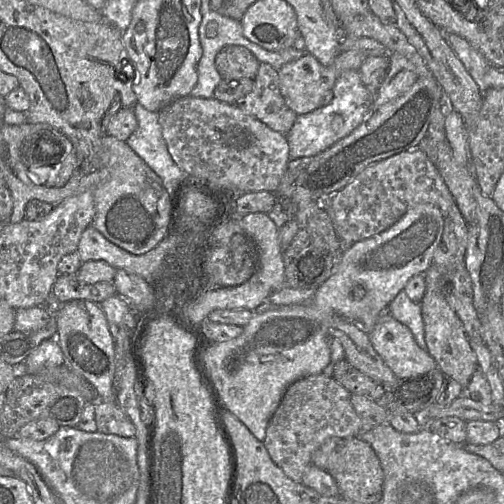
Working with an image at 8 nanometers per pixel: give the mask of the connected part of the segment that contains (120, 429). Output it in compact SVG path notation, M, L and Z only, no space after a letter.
M98 401L95 419L98 431L123 437L136 437L136 427L117 403Z

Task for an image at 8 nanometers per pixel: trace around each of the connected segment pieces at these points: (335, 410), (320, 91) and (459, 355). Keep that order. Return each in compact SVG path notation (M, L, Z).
M330 363L321 374L291 384L266 430L263 443L272 461L297 483L302 483L313 452L324 441L331 437L351 438L363 431L362 421L350 401L351 394L332 377L333 365Z
M360 50L341 52L331 66L323 66L311 53L305 52L300 58L286 63L278 70L279 85L286 104L297 115L310 113L333 99L334 84L345 70L358 70L365 59Z
M426 290L420 306L427 352L436 361L444 375L457 381L465 392L466 386L474 372L479 369L479 365L462 322L440 293Z

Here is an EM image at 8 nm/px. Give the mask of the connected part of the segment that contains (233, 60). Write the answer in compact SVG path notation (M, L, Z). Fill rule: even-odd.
M244 46L223 47L215 58L216 69L223 80L255 79L259 62Z

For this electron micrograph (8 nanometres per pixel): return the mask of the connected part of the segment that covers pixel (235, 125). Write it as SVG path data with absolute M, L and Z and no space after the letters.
M186 96L177 98L158 112L168 151L174 162L195 183L221 202L233 201L246 192L275 193L286 170L289 146L286 136L274 131L253 115L216 98Z

